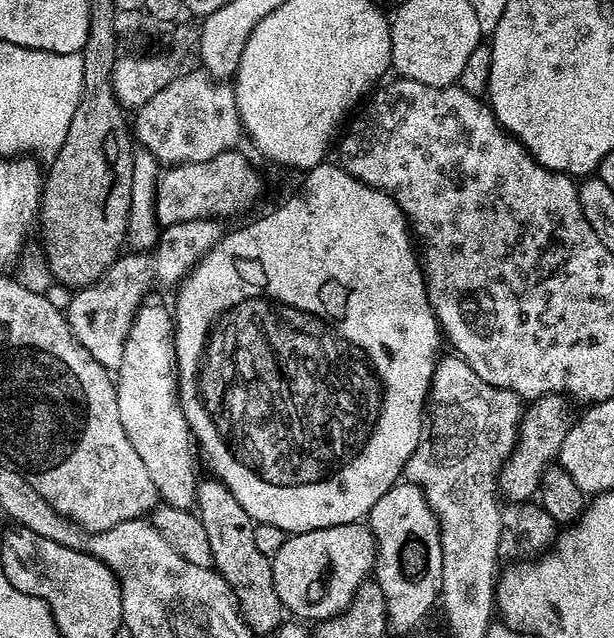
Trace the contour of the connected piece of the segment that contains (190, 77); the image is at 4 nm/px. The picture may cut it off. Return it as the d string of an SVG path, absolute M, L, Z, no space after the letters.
M203 69L195 70L185 70L135 112L135 142L162 165L210 161L218 153L233 150L242 139L235 86L215 79Z

